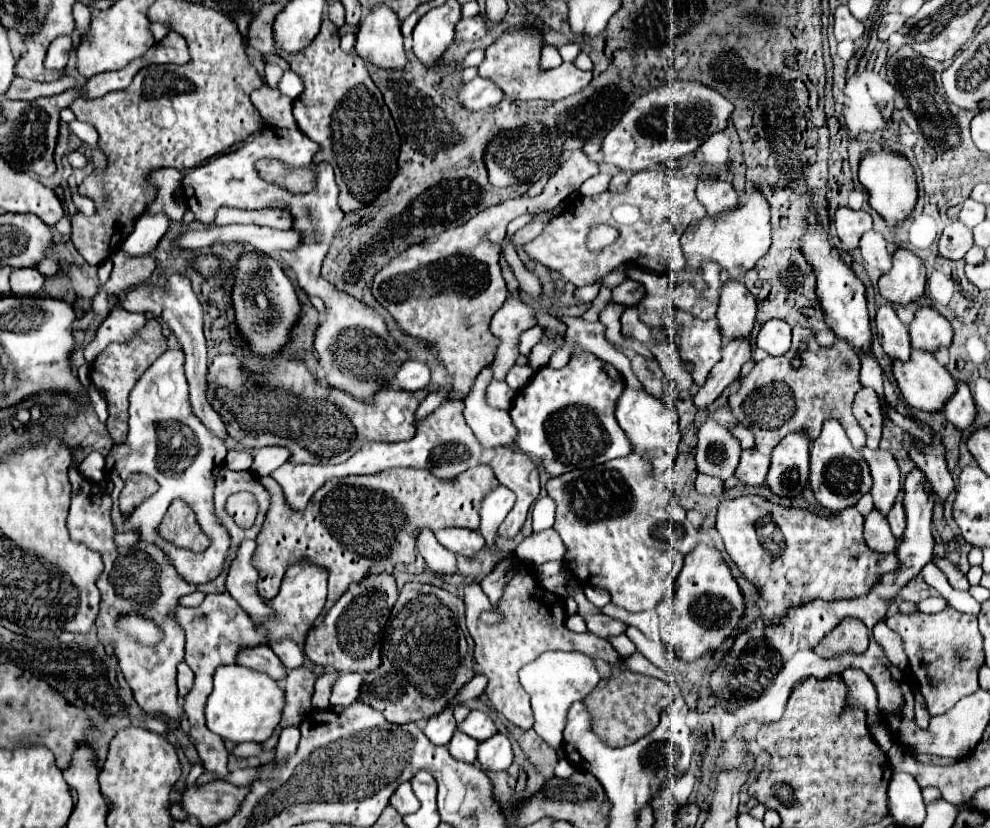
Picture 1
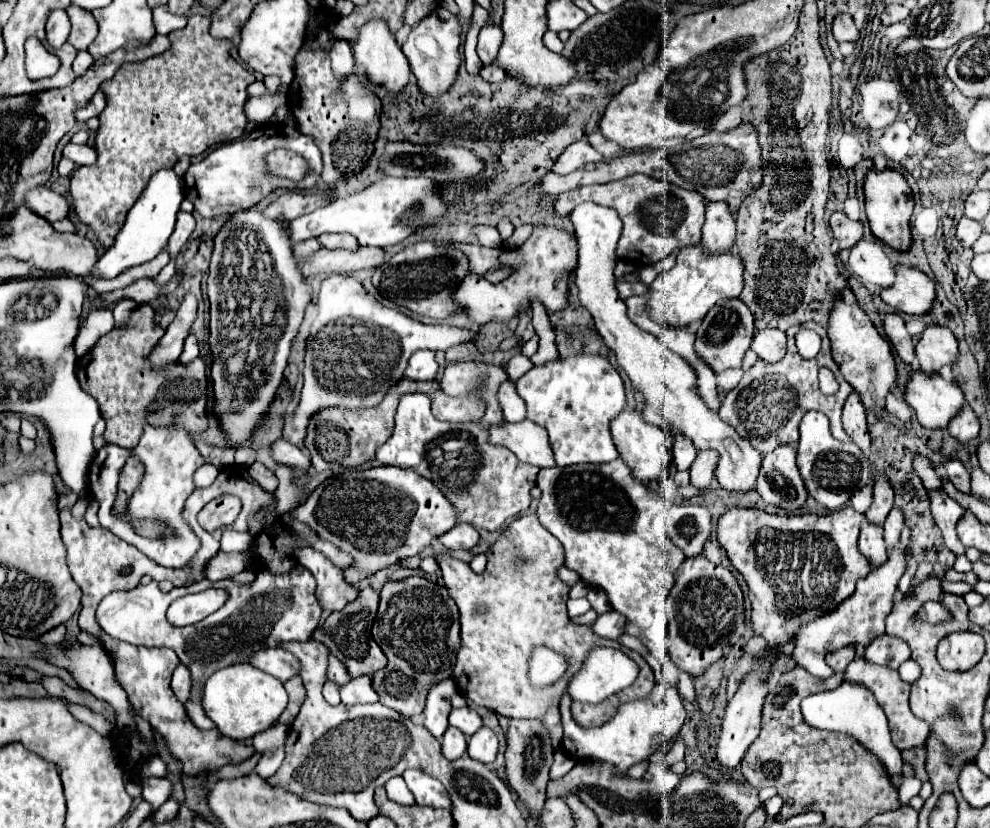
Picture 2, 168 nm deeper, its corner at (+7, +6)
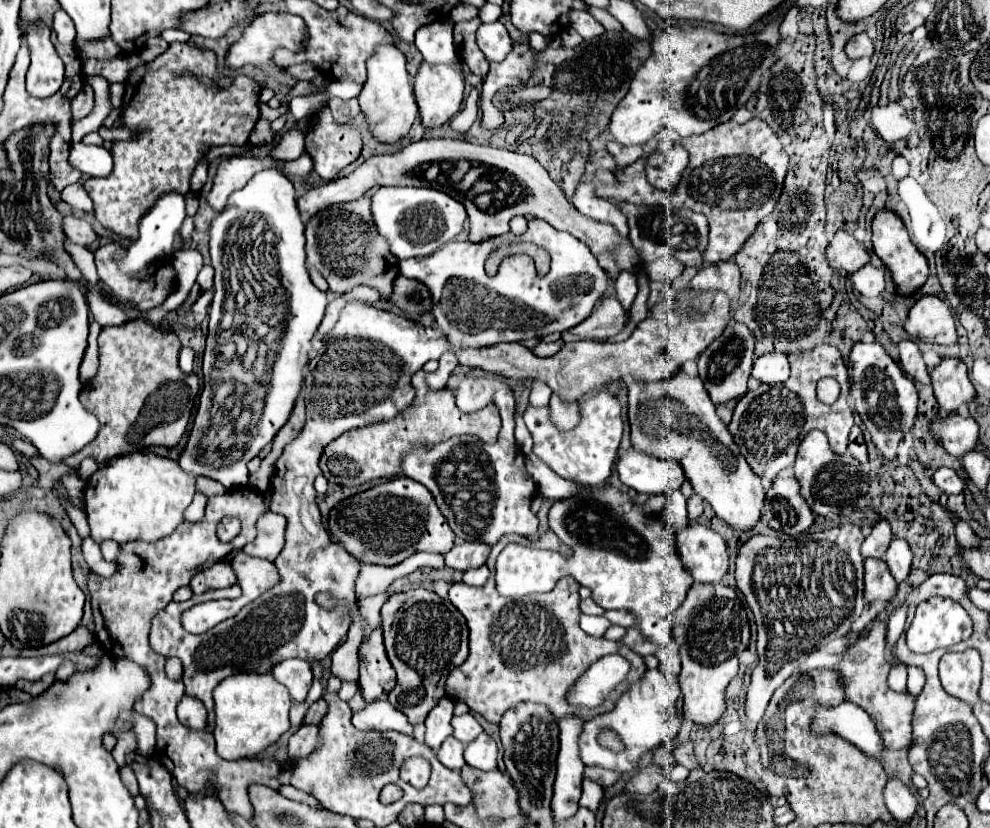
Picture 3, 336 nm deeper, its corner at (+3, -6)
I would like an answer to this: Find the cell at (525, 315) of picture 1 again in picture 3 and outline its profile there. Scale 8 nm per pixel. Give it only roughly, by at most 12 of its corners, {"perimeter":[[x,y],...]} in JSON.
{"perimeter":[[466,378],[458,406],[500,408],[496,444],[416,446],[404,476],[432,492],[456,538],[534,536],[536,484],[514,440],[514,394]]}

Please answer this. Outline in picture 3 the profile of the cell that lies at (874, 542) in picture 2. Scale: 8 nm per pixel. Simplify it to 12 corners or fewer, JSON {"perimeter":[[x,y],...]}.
{"perimeter":[[884,560],[864,562],[864,600],[890,604],[896,580]]}

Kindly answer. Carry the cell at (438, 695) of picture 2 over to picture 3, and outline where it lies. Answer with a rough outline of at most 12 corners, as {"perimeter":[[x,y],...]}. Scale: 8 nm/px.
{"perimeter":[[444,696],[426,718],[426,744],[438,750],[452,734],[454,702]]}

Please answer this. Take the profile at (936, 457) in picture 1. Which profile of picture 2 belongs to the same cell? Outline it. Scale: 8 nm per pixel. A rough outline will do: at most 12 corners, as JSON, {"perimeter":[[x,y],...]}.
{"perimeter":[[942,488],[928,490],[932,516],[954,554],[964,554],[956,522],[964,508]]}

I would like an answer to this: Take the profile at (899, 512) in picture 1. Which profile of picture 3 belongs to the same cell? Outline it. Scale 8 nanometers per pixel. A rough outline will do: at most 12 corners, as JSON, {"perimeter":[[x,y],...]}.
{"perimeter":[[896,538],[886,552],[886,564],[896,582],[908,578],[912,552]]}

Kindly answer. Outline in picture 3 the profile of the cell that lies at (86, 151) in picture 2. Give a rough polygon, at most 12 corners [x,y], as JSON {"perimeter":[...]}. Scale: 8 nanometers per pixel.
{"perimeter":[[72,144],[70,164],[86,176],[108,176],[112,154]]}

